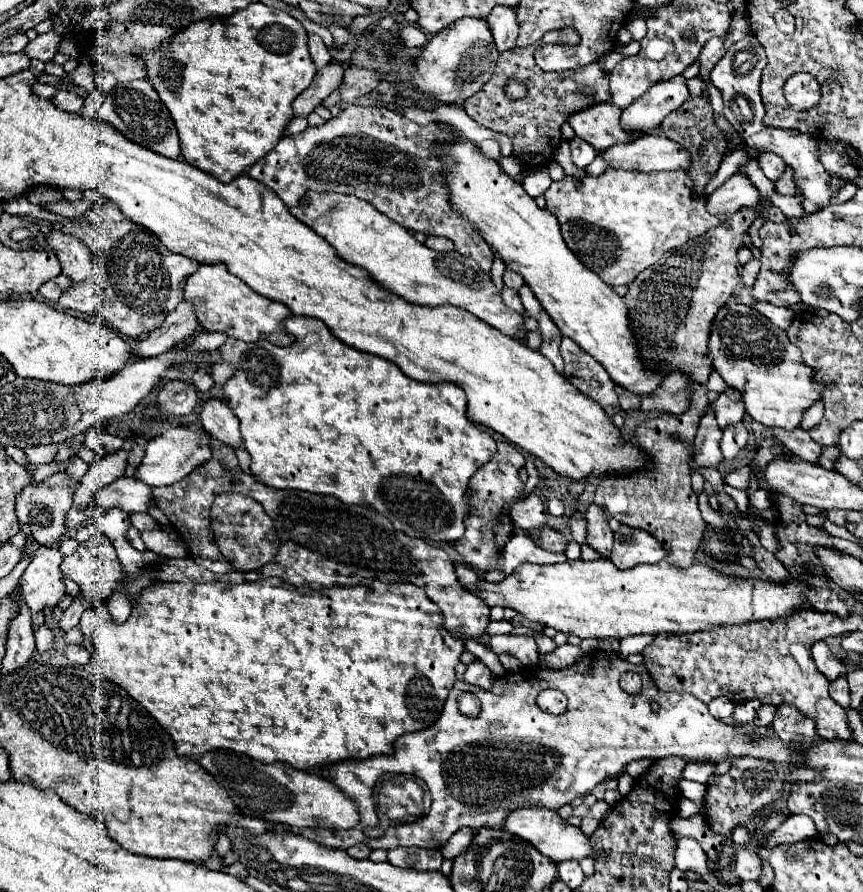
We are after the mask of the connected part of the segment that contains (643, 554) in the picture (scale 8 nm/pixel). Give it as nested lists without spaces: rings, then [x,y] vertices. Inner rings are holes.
[[[622,526],[614,534],[614,548],[610,560],[616,568],[628,570],[638,566],[640,562],[660,562],[664,558],[664,548],[650,536],[650,532],[642,532],[640,528]]]

